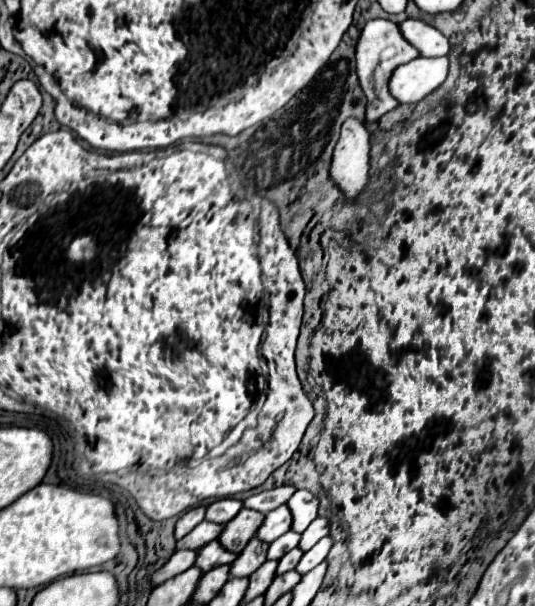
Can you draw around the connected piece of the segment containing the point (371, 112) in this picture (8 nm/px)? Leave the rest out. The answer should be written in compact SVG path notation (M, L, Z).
M369 20L359 36L359 42L355 46L355 68L357 68L357 78L361 84L361 90L367 98L367 108L365 108L365 118L367 122L375 122L379 120L383 114L387 114L389 110L393 110L397 106L397 100L389 94L387 82L391 72L399 66L405 64L413 58L417 58L417 50L413 50L413 46L409 46L409 42L405 42L401 38L401 32L397 30L395 22L389 20Z

